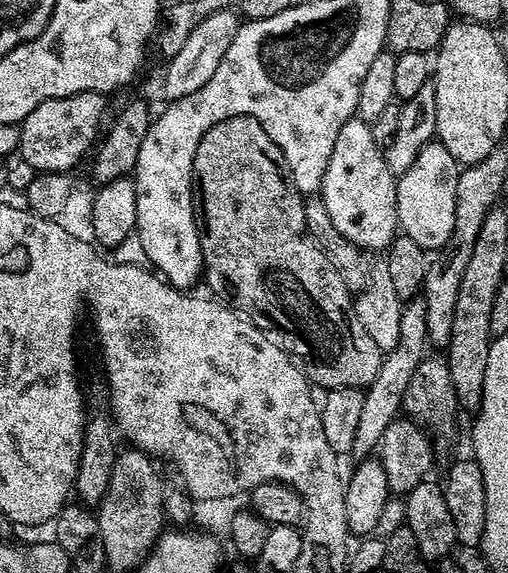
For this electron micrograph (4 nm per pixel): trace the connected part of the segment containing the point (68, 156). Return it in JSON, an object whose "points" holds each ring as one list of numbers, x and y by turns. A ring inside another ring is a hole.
{"points":[[82,91,76,95,50,99,37,105,37,109,33,109,33,113,29,113,29,117,25,117,22,123,18,124,18,158,28,162,35,173,74,172,74,167,83,158,88,158,89,152,100,138,99,122,102,121,103,110,107,107,103,99,106,98,98,91]]}

